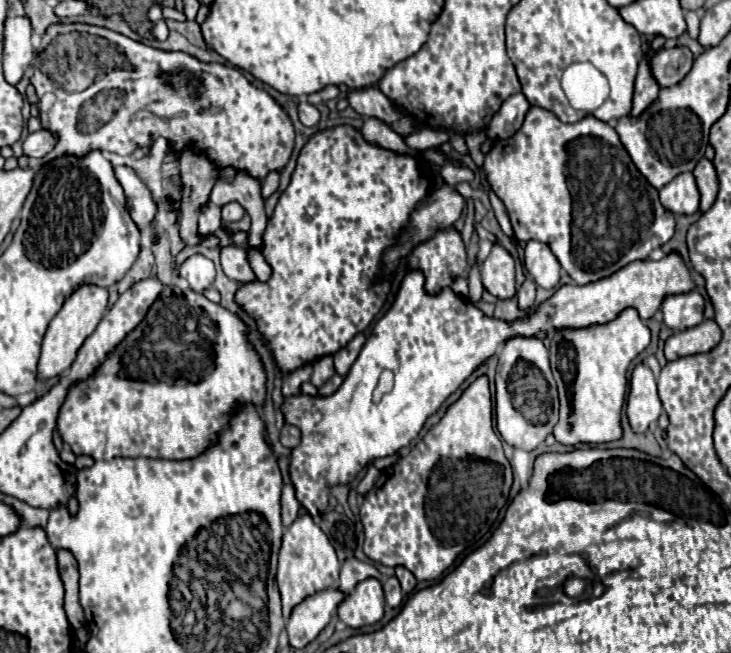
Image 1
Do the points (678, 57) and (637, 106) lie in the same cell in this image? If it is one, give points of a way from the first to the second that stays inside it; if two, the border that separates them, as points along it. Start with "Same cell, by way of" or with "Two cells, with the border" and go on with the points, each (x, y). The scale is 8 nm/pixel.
Two cells, with the border (648, 56), (648, 65), (650, 66), (652, 77), (656, 79), (656, 83), (658, 83), (658, 85), (661, 88)

